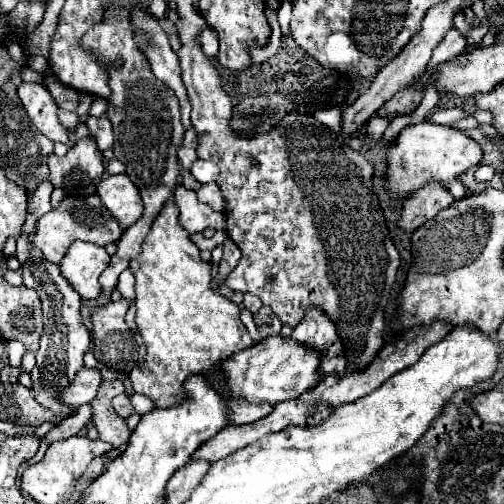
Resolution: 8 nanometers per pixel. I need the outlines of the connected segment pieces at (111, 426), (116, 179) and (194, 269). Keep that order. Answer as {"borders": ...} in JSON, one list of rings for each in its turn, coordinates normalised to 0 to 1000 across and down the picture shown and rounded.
{"borders":[[[[208,754],[204,774],[196,774],[196,782],[192,782],[192,794],[181,798],[185,841],[196,853],[196,869],[204,877],[220,877],[224,889],[240,885],[260,865],[260,853],[252,849],[252,841],[236,837],[224,806],[220,806],[220,794],[244,778],[248,778],[248,766],[240,754]]],[[[248,345],[204,349],[192,365],[192,385],[216,413],[220,429],[228,429],[228,437],[236,437],[236,448],[248,456],[268,444],[268,437],[276,437],[276,429],[284,425],[276,377]]],[[[343,389],[323,405],[284,476],[280,504],[256,524],[268,548],[272,651],[292,687],[284,730],[256,742],[268,778],[296,786],[308,810],[347,806],[363,778],[363,754],[379,742],[423,742],[427,722],[502,683],[474,635],[474,607],[419,571],[419,524],[403,520],[395,492],[351,437]]]]}

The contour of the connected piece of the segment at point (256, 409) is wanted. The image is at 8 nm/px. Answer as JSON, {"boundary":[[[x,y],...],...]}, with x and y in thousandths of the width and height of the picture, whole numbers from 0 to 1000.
{"boundary":[[[486,794],[458,798],[454,806],[458,806],[458,837],[466,837],[466,841],[510,837],[510,833],[526,829],[542,813],[538,802],[494,802]]]}

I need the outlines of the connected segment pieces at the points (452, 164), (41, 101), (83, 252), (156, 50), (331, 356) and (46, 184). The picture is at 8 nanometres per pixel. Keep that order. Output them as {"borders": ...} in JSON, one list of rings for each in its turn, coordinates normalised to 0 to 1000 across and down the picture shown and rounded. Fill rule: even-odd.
{"borders":[[[[839,238],[831,246],[808,250],[796,258],[788,270],[784,290],[772,298],[768,317],[772,317],[772,377],[784,389],[812,389],[835,369],[843,369],[851,357],[871,357],[883,369],[895,369],[895,361],[919,345],[927,333],[946,329],[958,313],[954,290],[931,274],[919,258],[899,254],[899,250],[879,250],[863,246],[855,238]]],[[[46,163],[34,175],[34,187],[58,226],[58,238],[81,266],[89,266],[101,282],[133,282],[133,258],[113,238],[113,206],[89,171],[73,163]]],[[[149,476],[149,484],[141,484],[117,528],[121,544],[141,560],[141,567],[165,591],[185,595],[200,583],[192,552],[212,532],[212,524],[216,524],[216,504],[208,500],[204,488]]],[[[260,24],[260,40],[284,60],[292,63],[296,87],[292,87],[292,119],[300,127],[304,147],[331,167],[347,190],[355,194],[359,206],[359,246],[363,254],[379,254],[379,238],[375,238],[375,222],[379,222],[379,206],[375,206],[375,190],[367,183],[367,167],[359,159],[359,135],[355,135],[355,115],[351,107],[339,99],[331,67],[323,63],[323,56],[312,48],[312,40],[288,24]]],[[[617,611],[597,643],[581,655],[577,671],[609,690],[633,694],[633,742],[637,746],[681,746],[685,742],[685,706],[681,683],[665,655],[665,643],[649,635],[637,615]]],[[[97,357],[77,361],[73,377],[65,381],[65,425],[73,433],[81,433],[85,425],[93,425],[101,417],[101,381],[105,381],[105,365]]]]}

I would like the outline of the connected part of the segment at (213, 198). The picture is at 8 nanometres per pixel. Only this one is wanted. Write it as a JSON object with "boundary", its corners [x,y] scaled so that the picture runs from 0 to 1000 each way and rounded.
{"boundary":[[[427,361],[419,365],[403,365],[395,377],[391,377],[391,389],[399,401],[415,405],[423,417],[431,421],[442,421],[446,417],[446,395],[438,389],[438,377]]]}

